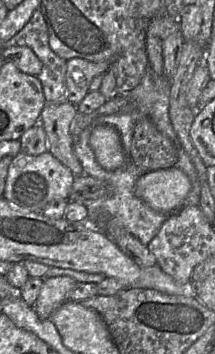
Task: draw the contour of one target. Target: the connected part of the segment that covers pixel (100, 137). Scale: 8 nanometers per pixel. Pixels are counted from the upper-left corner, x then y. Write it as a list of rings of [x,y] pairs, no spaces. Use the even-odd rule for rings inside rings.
[[[96,126],[89,141],[96,161],[103,169],[114,171],[126,164],[128,155],[124,152],[120,135],[114,127]]]

